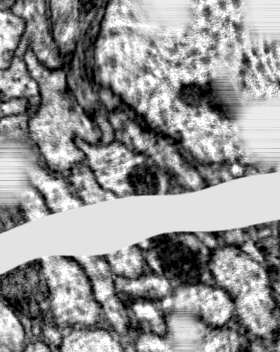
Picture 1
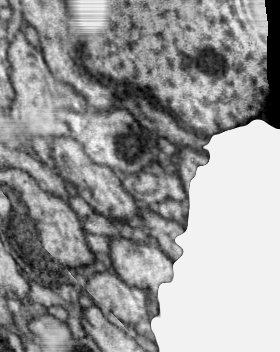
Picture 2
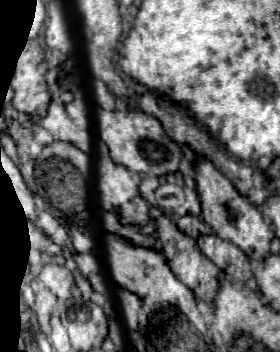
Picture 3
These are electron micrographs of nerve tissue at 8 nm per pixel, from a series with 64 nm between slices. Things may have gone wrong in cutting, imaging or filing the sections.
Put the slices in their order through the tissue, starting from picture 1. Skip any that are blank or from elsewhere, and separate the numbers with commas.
1, 2, 3

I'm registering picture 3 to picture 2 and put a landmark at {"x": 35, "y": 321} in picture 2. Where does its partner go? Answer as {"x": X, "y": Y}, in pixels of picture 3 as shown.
{"x": 51, "y": 272}

